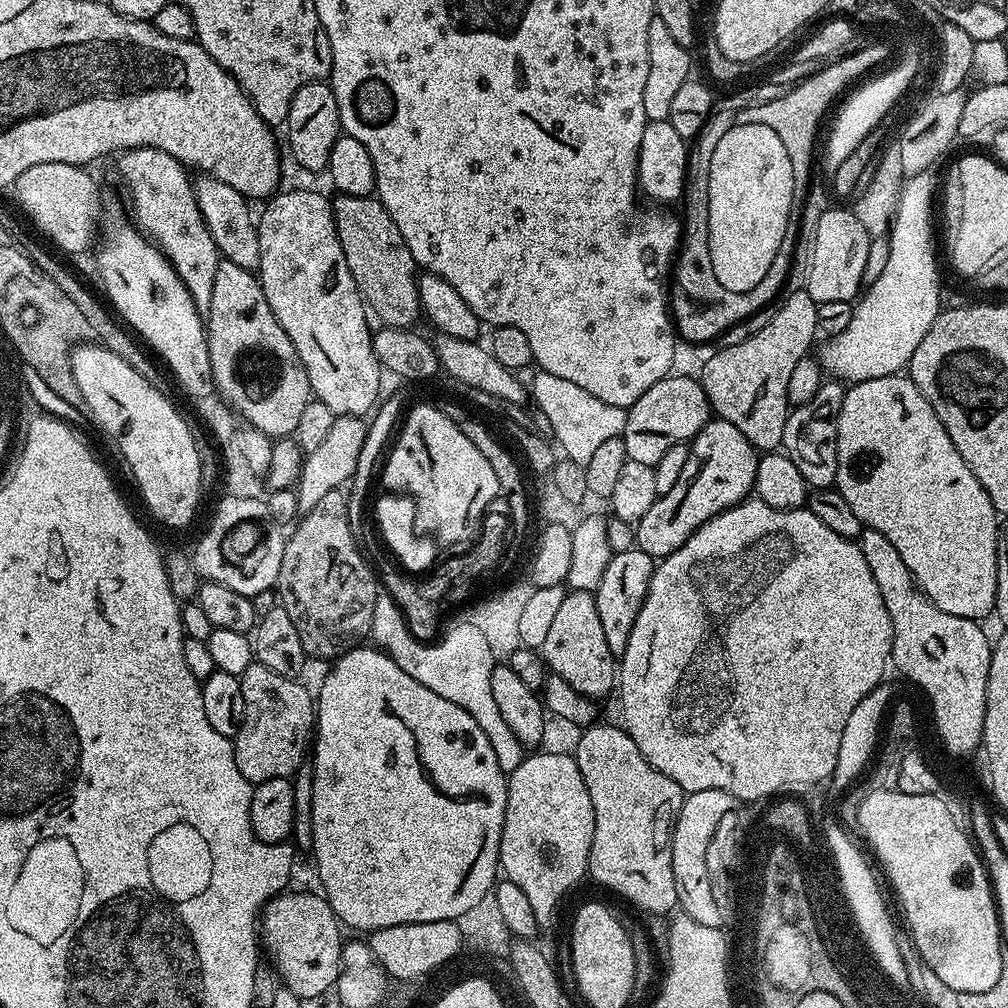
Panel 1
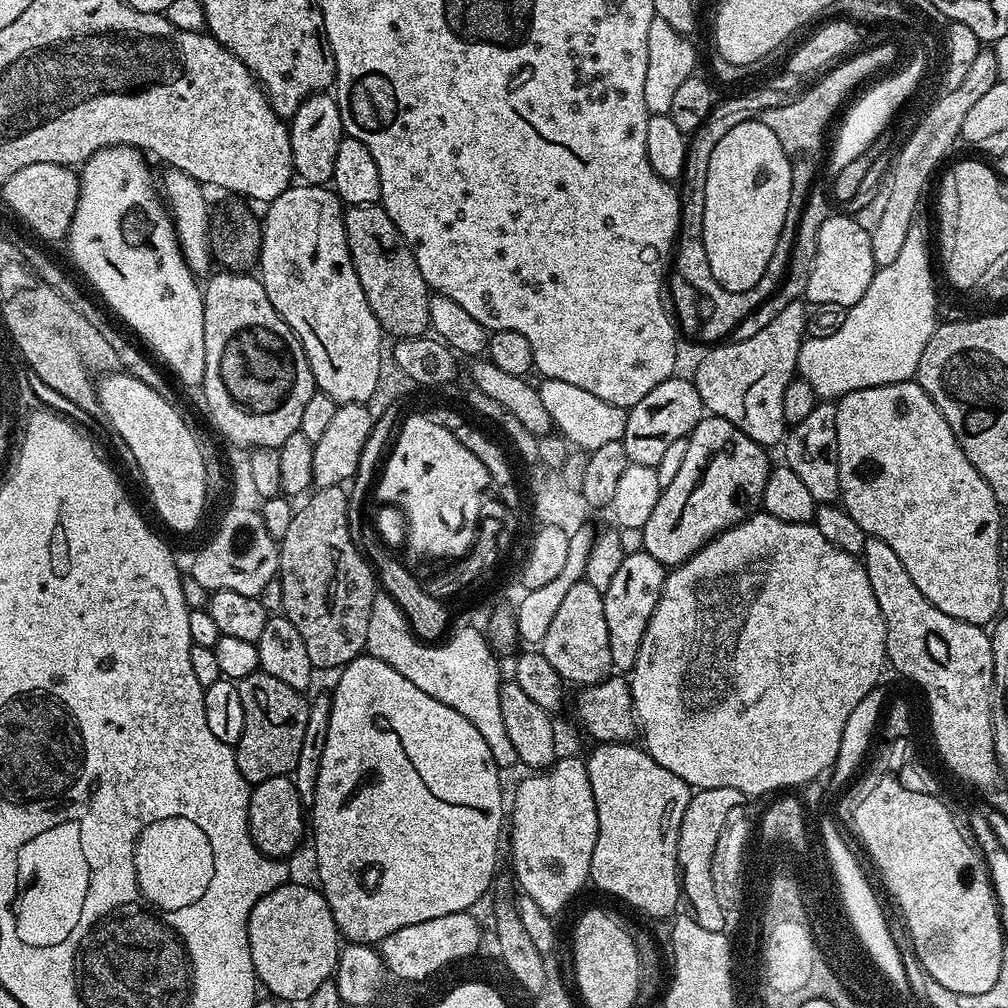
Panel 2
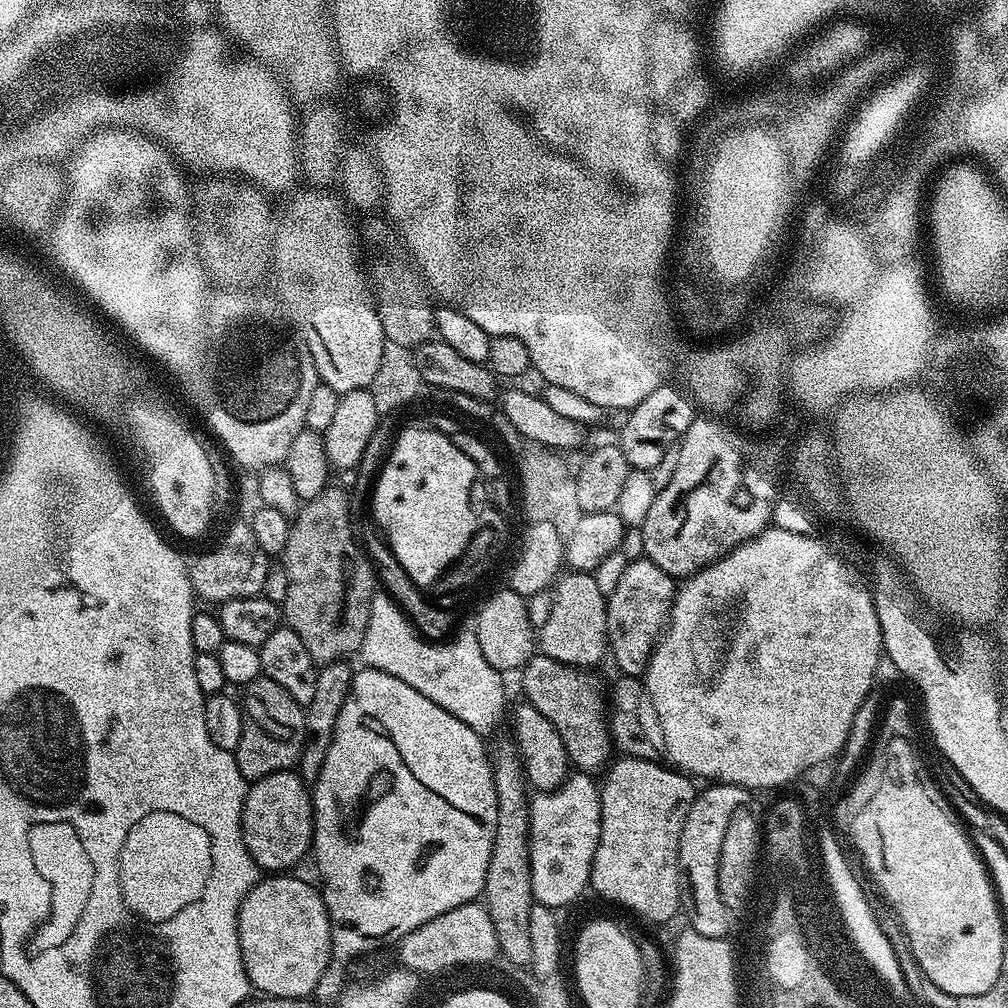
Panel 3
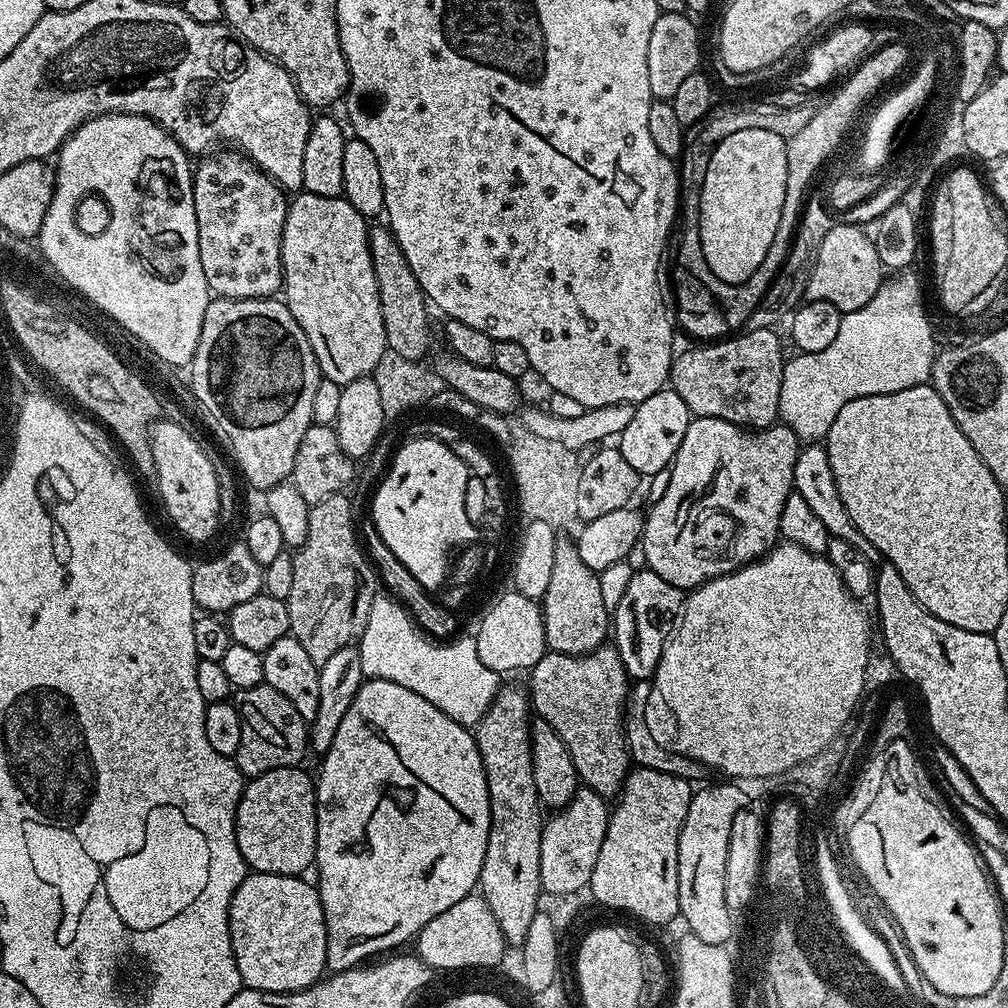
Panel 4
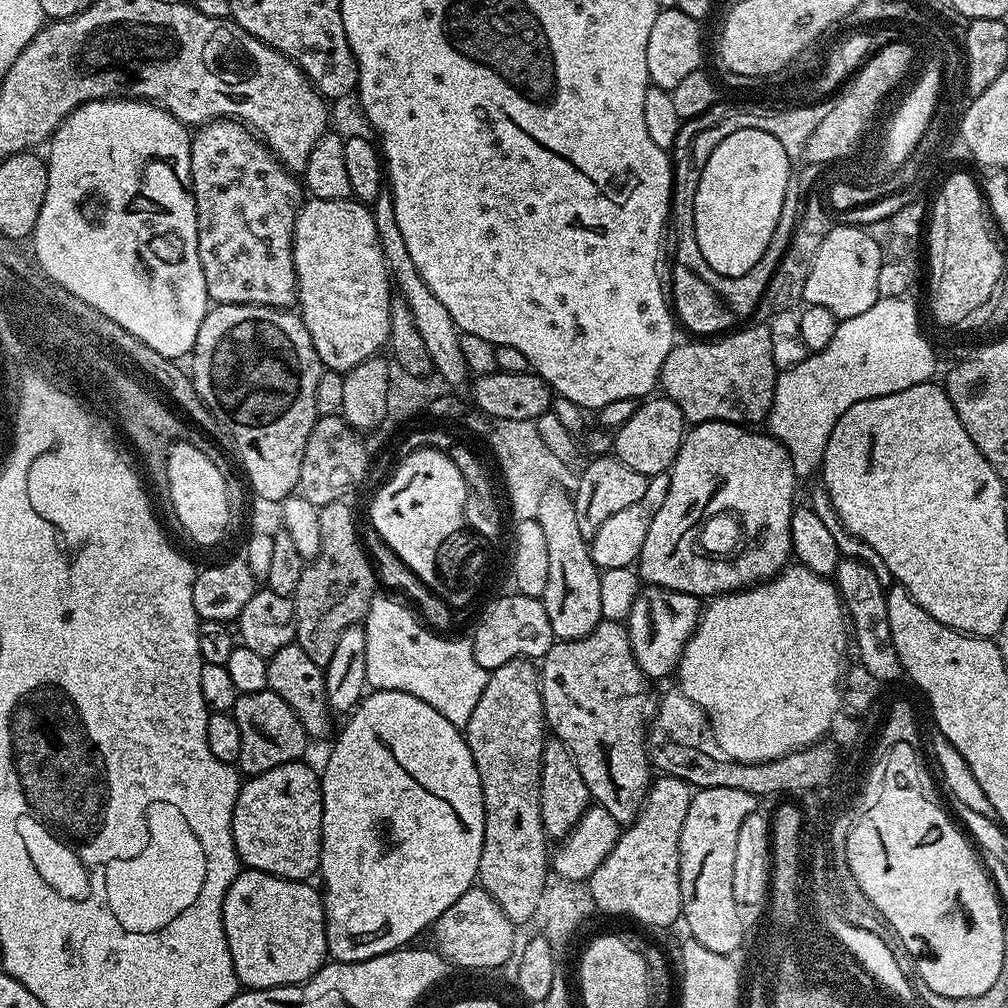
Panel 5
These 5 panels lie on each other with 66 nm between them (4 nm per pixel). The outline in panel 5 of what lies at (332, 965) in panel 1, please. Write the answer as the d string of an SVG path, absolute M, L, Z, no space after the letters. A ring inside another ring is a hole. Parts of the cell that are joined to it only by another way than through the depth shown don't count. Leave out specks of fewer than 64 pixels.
M253 868L236 873L234 882L226 890L222 922L236 976L245 989L303 984L324 967L329 959L328 935L324 929L324 902L321 893L317 889L315 892L310 885L311 883L303 880L283 880L281 876L266 874Z

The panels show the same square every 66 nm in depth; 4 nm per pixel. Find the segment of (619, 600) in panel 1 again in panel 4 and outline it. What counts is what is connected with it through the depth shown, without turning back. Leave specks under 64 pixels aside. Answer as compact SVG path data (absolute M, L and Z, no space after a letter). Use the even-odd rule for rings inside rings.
M636 570L622 596L610 628L614 633L614 647L622 658L622 666L633 681L651 680L664 653L670 629L677 623L682 611L681 589L670 586L666 578L647 570Z

